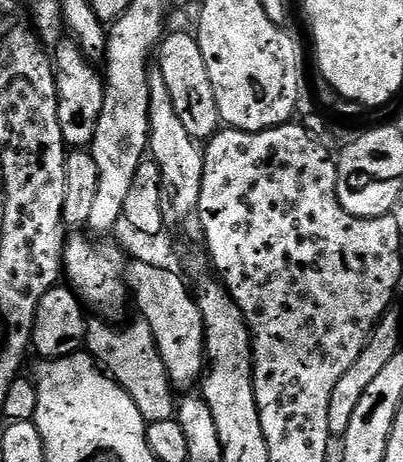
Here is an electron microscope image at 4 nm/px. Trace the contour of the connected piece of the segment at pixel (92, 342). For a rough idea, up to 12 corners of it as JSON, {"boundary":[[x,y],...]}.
{"boundary":[[87,322],[88,354],[145,424],[173,418],[174,393],[148,323]]}

